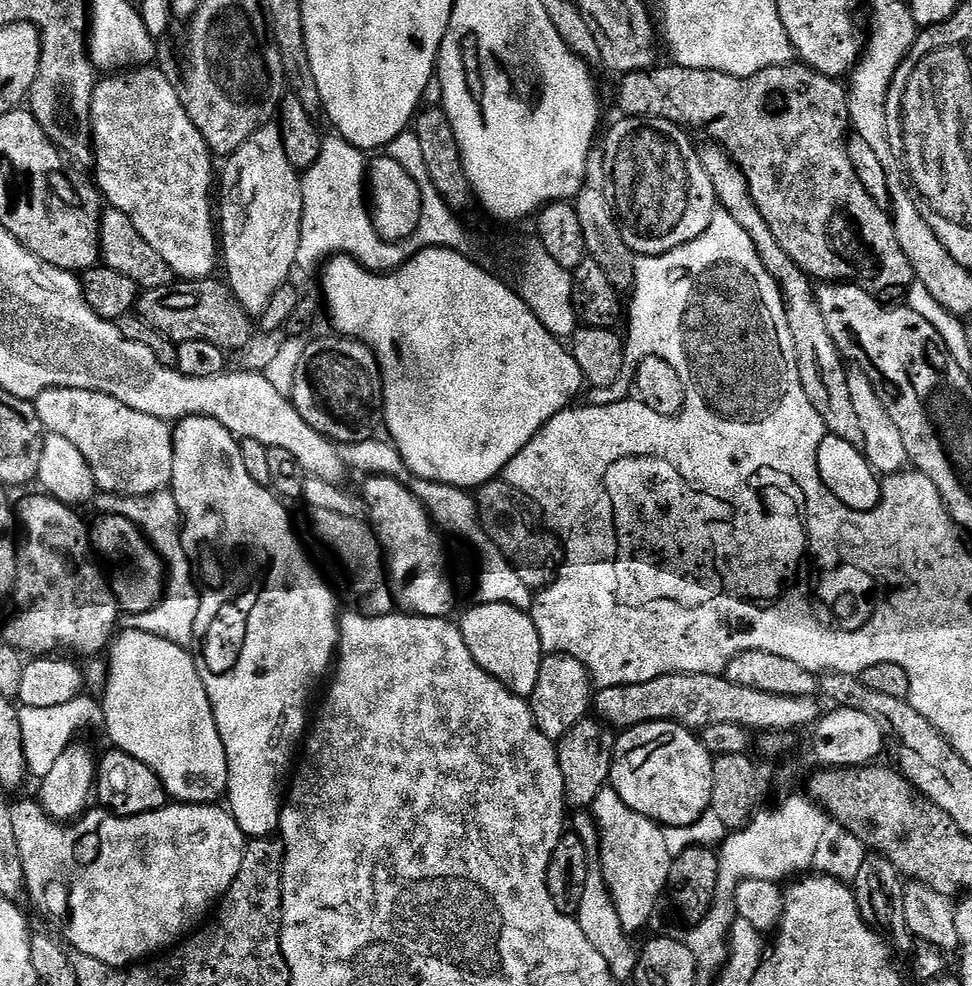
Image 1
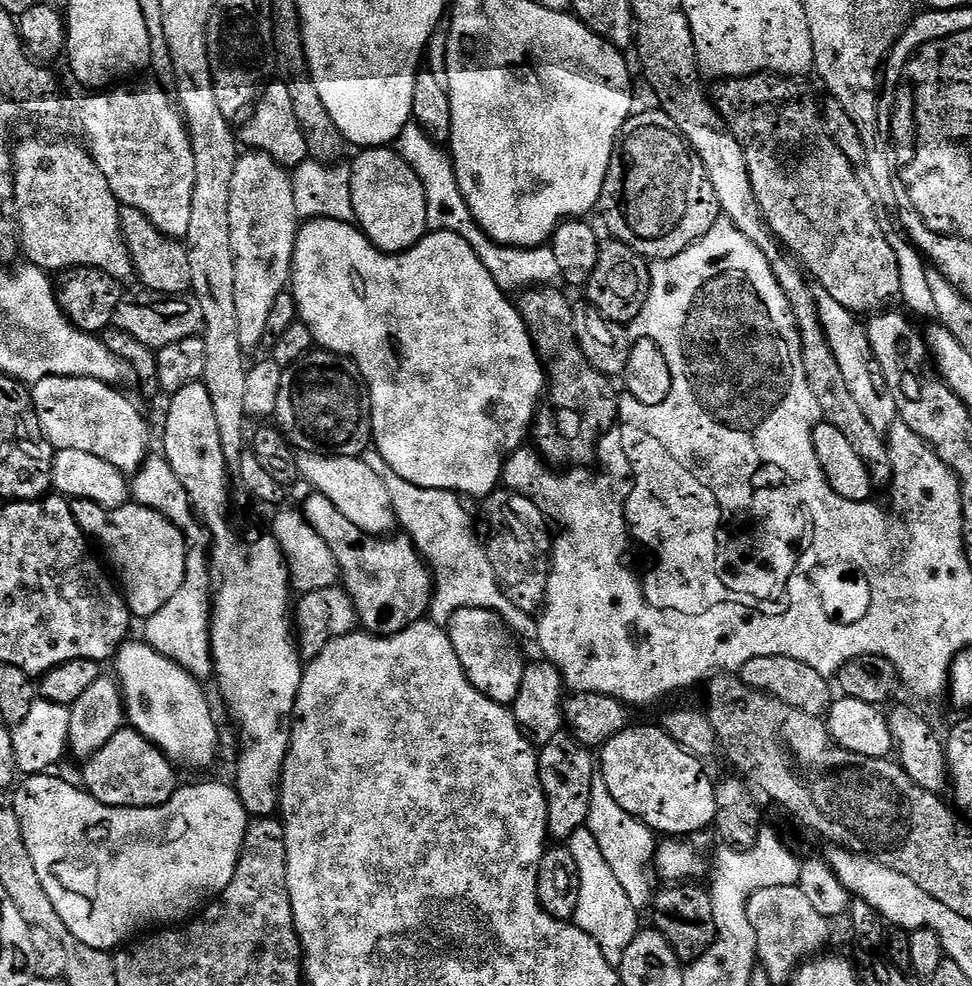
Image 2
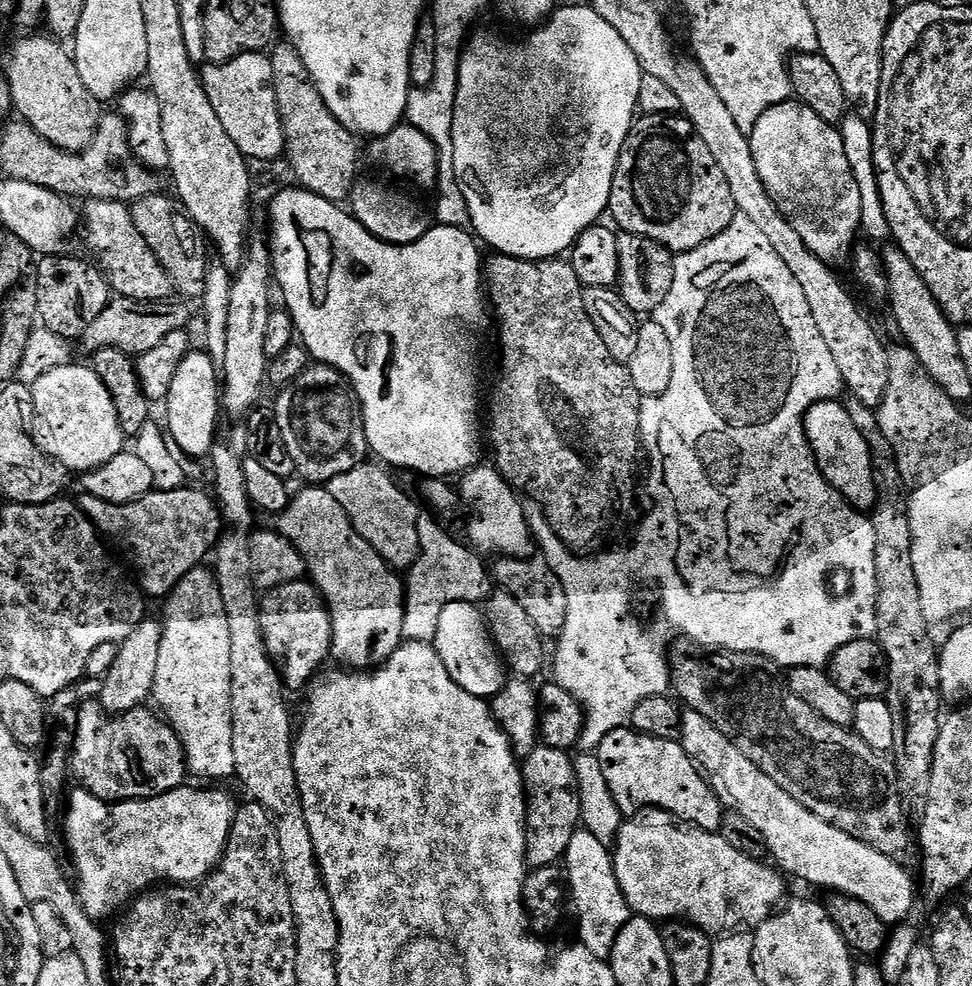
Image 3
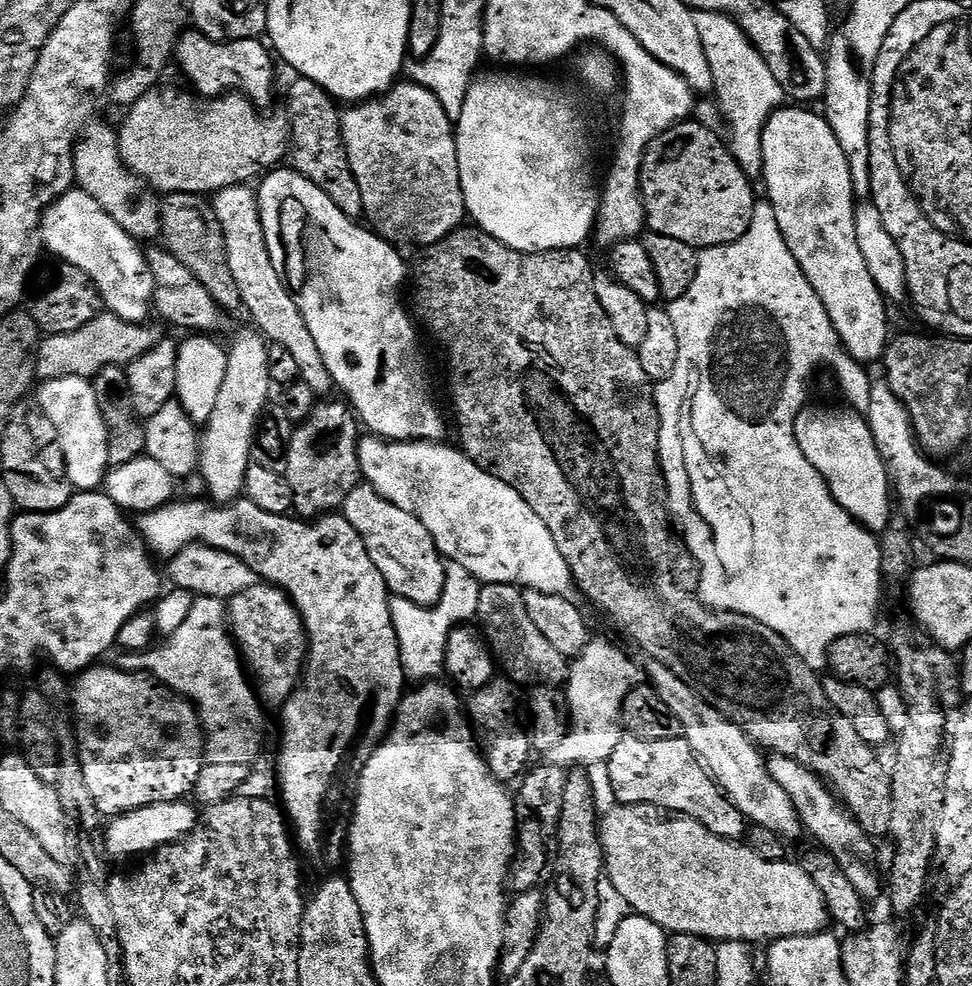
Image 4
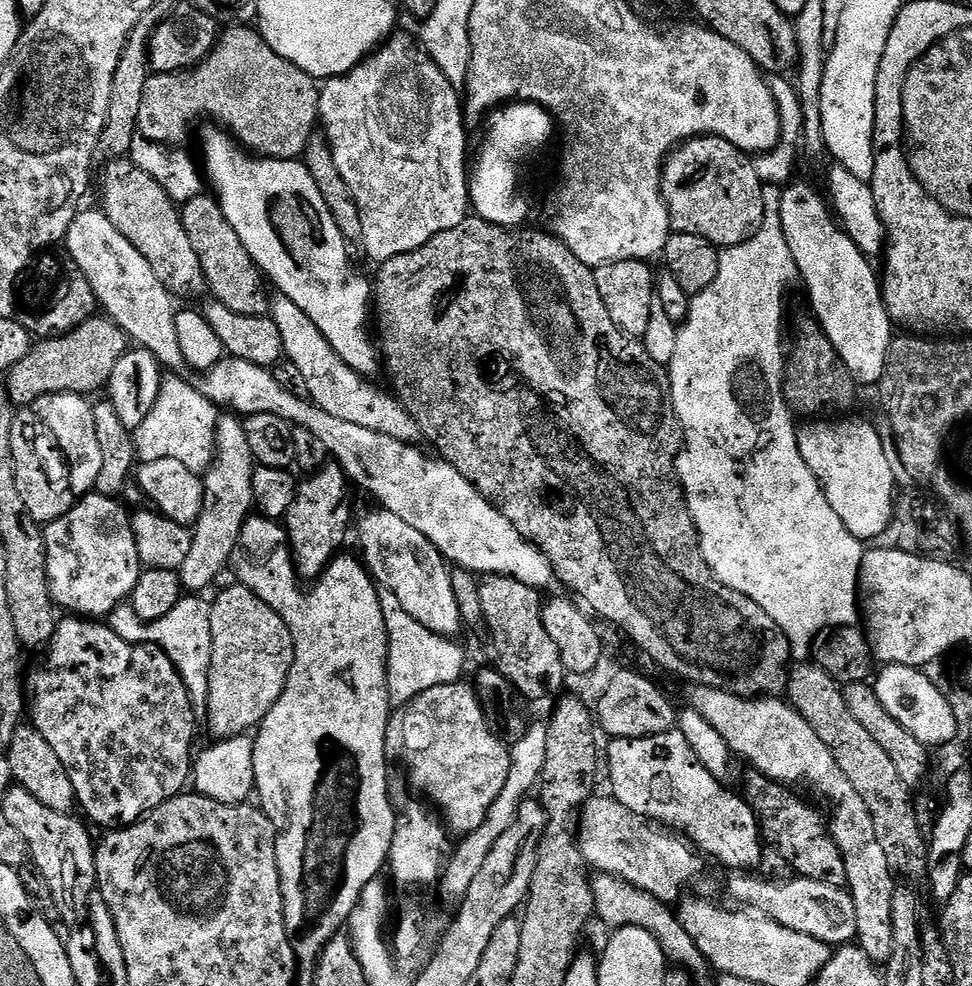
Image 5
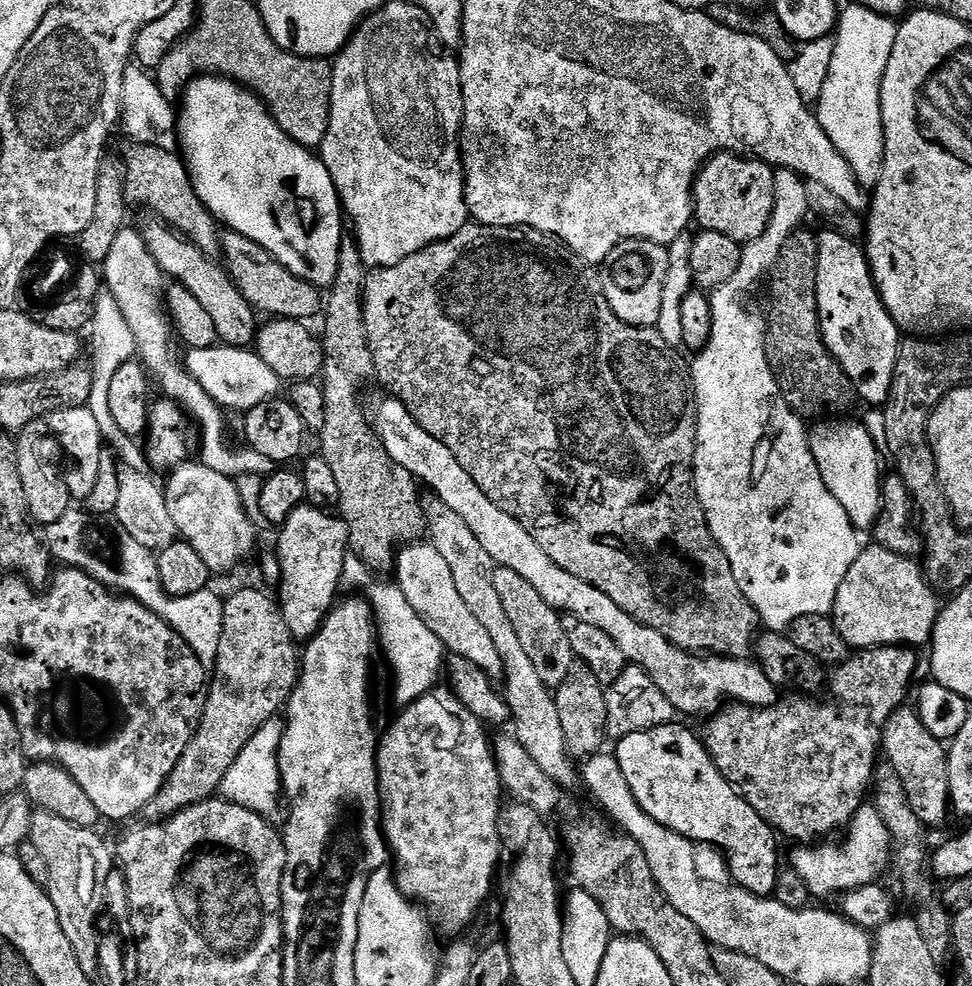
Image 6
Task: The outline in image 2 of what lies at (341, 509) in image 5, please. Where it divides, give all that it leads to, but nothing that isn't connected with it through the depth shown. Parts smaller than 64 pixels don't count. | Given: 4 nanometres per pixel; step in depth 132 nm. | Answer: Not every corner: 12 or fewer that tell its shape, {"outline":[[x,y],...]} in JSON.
{"outline":[[311,350],[283,369],[274,420],[300,452],[373,443],[360,367]]}

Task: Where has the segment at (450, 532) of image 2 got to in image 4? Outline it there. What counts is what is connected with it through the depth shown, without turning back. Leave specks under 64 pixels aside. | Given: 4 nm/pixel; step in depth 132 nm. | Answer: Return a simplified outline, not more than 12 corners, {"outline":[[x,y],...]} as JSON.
{"outline":[[449,563],[439,603],[389,601],[407,679],[443,675],[449,634],[475,617],[480,582]]}

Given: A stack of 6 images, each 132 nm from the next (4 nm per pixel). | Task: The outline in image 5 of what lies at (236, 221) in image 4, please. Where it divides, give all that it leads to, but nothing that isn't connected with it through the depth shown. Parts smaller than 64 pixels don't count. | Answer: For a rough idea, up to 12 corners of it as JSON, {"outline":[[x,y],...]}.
{"outline":[[290,302],[270,315],[308,396],[333,418],[416,444],[418,422],[357,374]]}

